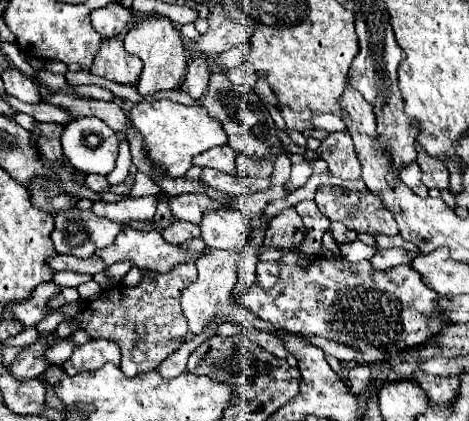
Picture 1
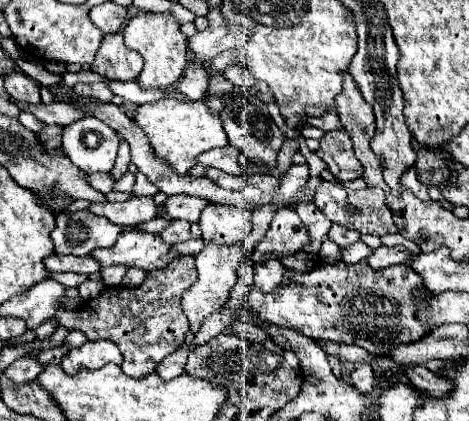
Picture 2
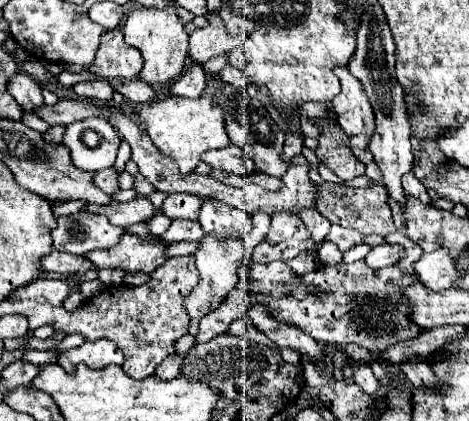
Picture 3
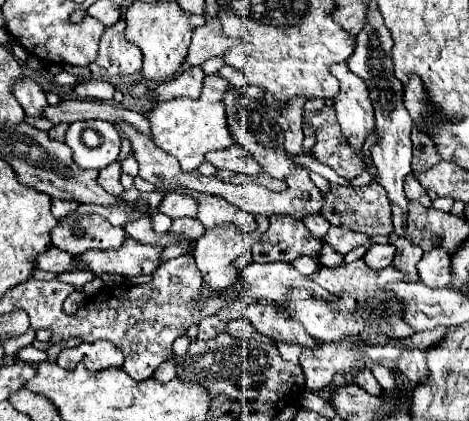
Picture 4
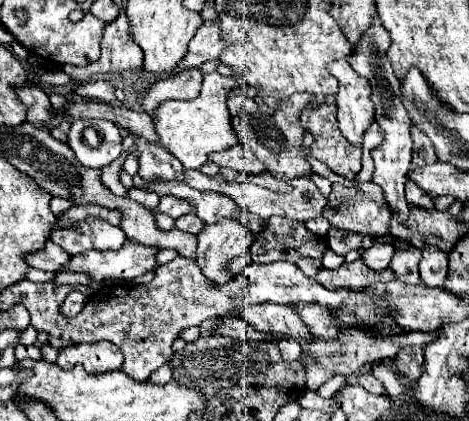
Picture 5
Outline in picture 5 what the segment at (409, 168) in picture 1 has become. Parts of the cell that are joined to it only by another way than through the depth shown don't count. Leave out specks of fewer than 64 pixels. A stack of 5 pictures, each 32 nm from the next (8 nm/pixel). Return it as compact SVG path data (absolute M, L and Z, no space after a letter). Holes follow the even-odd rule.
M406 180L406 200L408 200L408 204L416 204L420 208L434 210L432 198L416 182L412 182L412 180Z

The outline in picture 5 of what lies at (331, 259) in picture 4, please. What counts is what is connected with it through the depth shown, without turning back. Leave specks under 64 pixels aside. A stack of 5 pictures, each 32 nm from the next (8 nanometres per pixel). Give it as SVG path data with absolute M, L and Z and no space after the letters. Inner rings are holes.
M326 248L324 258L322 258L322 266L334 270L334 268L340 268L342 264L344 264L344 256L338 256L338 254L334 254L330 248Z

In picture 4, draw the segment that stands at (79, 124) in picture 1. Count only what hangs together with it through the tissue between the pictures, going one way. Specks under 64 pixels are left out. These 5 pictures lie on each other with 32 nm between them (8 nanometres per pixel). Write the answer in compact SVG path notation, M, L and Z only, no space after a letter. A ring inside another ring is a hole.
M84 120L68 126L64 144L70 146L72 158L84 170L102 170L118 158L120 152L120 134L114 124L106 120ZM94 130L98 136L96 146L84 142L84 132Z

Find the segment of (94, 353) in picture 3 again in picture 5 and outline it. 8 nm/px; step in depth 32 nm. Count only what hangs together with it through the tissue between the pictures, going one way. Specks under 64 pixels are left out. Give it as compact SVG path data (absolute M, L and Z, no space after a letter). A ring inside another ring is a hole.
M94 342L94 344L76 344L70 348L62 348L56 364L60 368L74 368L76 364L82 364L86 372L108 372L122 366L122 352L120 348L112 346L110 342Z

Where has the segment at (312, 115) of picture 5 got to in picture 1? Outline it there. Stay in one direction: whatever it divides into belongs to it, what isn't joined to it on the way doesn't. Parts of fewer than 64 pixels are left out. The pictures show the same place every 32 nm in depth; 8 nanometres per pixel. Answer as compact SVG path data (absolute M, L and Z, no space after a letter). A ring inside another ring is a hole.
M332 132L322 140L318 154L326 160L330 172L342 180L358 180L360 178L360 160L354 154L352 138L346 132Z

